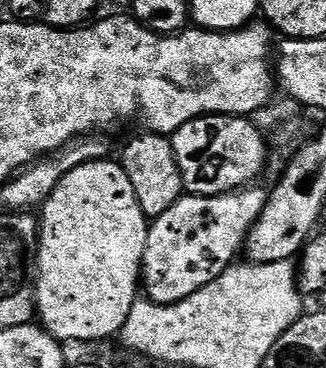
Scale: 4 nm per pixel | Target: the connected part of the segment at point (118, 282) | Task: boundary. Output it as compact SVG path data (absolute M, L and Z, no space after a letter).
M99 159L96 163L86 163L73 169L60 183L51 190L51 195L43 202L39 219L39 252L35 258L35 309L38 322L53 338L70 343L91 343L94 339L107 339L110 335L118 336L125 325L125 317L129 317L129 309L133 309L133 301L141 287L141 268L149 220L147 214L137 205L137 193L133 193L133 185L129 177L125 177L122 162L111 163L107 159Z

